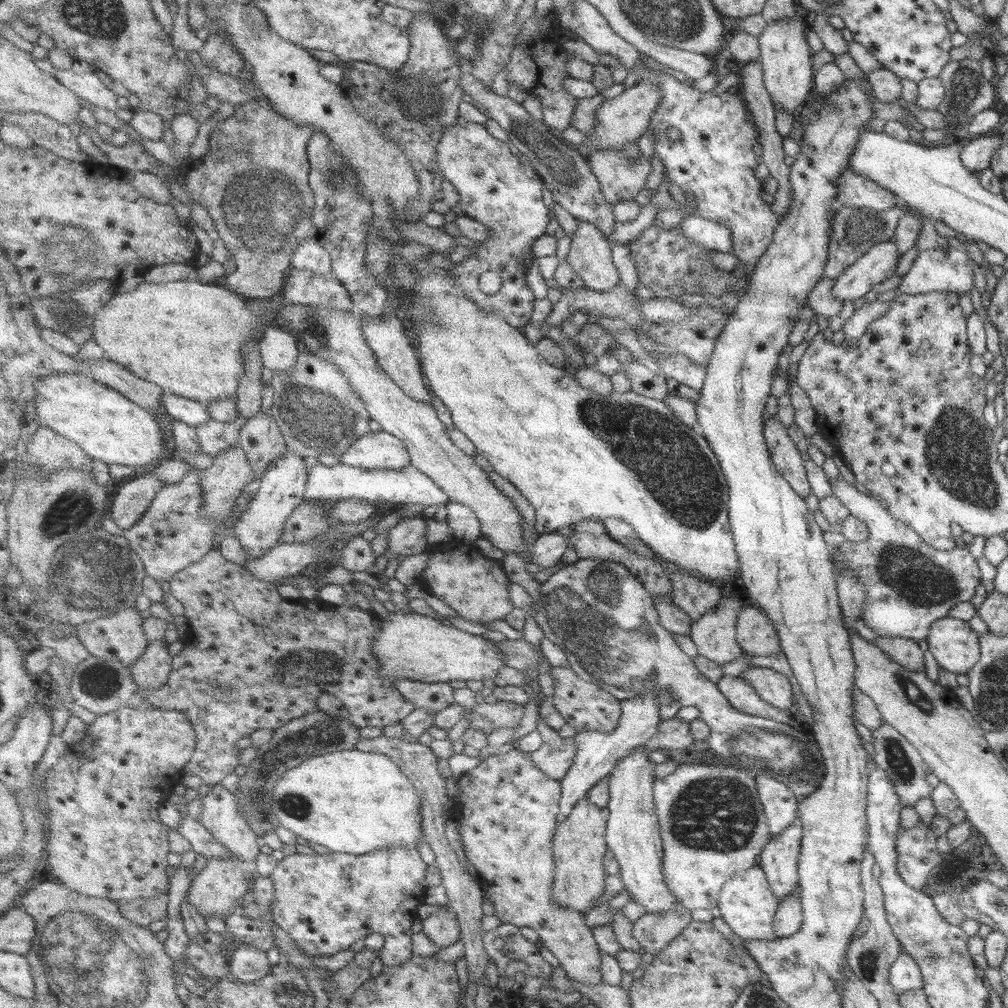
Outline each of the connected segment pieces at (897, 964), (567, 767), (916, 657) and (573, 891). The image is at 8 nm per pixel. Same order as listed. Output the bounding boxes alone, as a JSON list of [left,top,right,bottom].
[[889,950,924,999],[532,737,578,781],[873,636,926,674],[554,797,610,914]]

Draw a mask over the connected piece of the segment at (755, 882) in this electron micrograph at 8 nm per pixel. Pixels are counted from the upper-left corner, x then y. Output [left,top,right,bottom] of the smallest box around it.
[717,866,780,942]

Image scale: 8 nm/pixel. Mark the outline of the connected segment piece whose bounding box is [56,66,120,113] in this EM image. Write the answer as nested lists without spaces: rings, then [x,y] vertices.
[[[76,66],[70,70],[56,70],[56,78],[88,103],[114,111],[114,113],[120,111],[118,94],[106,86],[96,72],[83,66]]]

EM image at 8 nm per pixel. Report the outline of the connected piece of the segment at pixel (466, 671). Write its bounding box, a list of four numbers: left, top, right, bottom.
[374,612,507,687]

